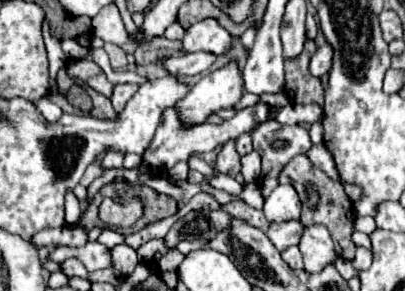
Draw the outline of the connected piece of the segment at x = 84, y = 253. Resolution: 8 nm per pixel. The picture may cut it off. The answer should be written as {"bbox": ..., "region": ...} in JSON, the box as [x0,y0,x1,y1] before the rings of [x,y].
{"bbox":[49,242,111,272],"region":[[[87,242],[83,248],[59,246],[59,248],[51,250],[49,258],[55,262],[63,262],[67,258],[79,258],[89,272],[111,266],[111,252],[109,252],[109,248],[105,248],[99,242]]]}

